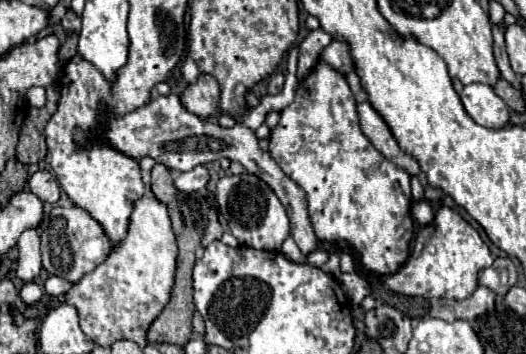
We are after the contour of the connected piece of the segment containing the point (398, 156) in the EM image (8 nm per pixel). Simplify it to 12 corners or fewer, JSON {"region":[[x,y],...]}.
{"region":[[369,102],[357,106],[361,132],[395,166],[417,176],[419,164],[405,154]]}

